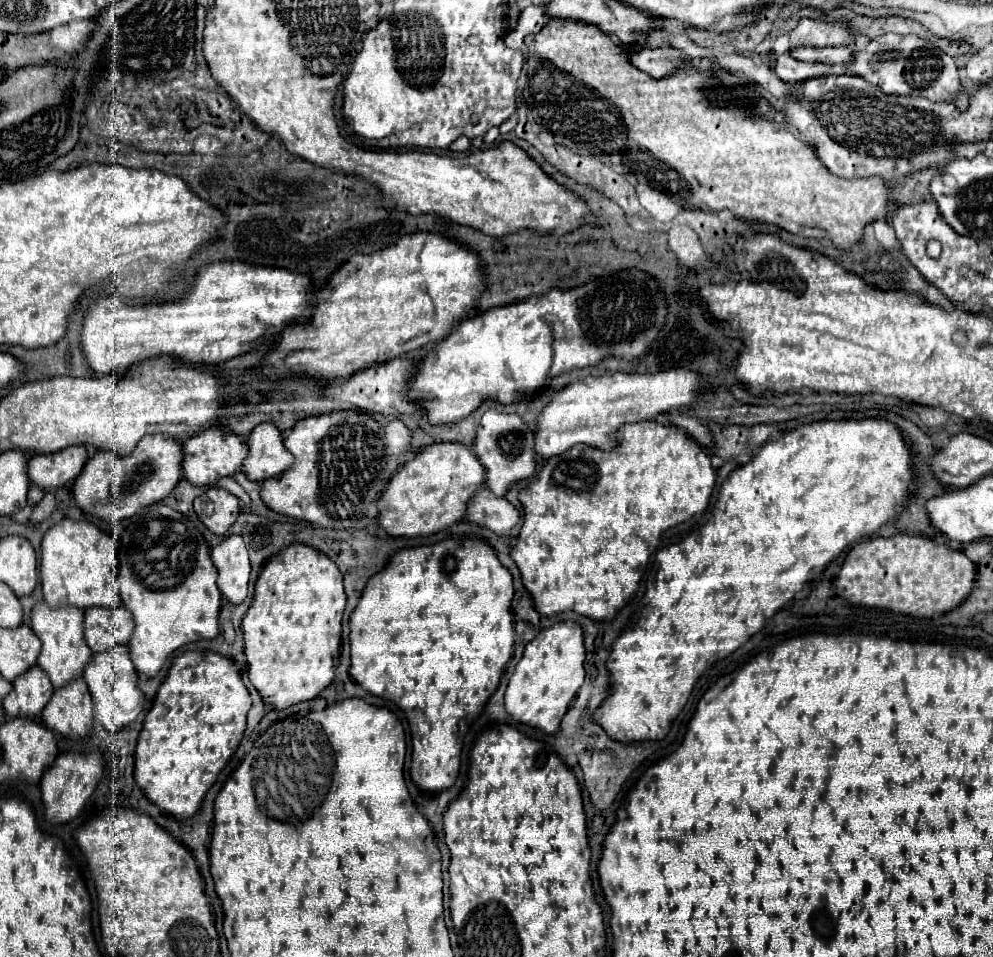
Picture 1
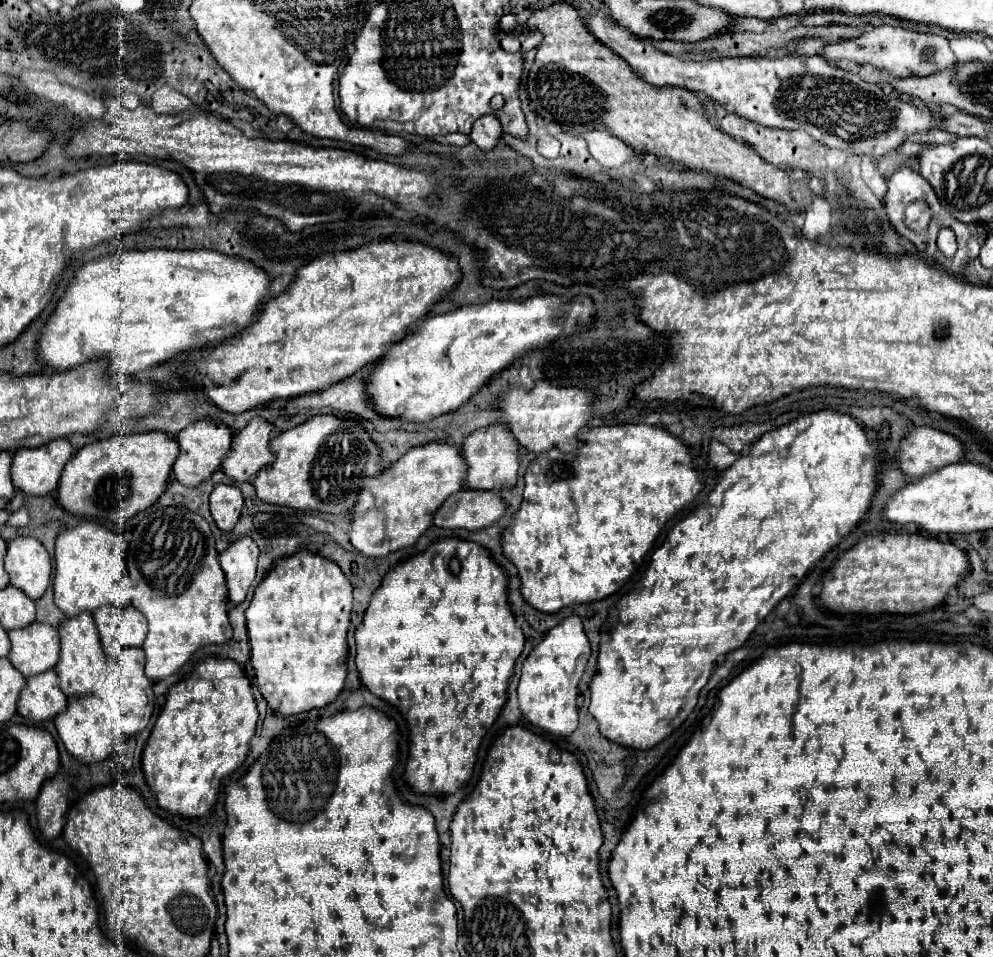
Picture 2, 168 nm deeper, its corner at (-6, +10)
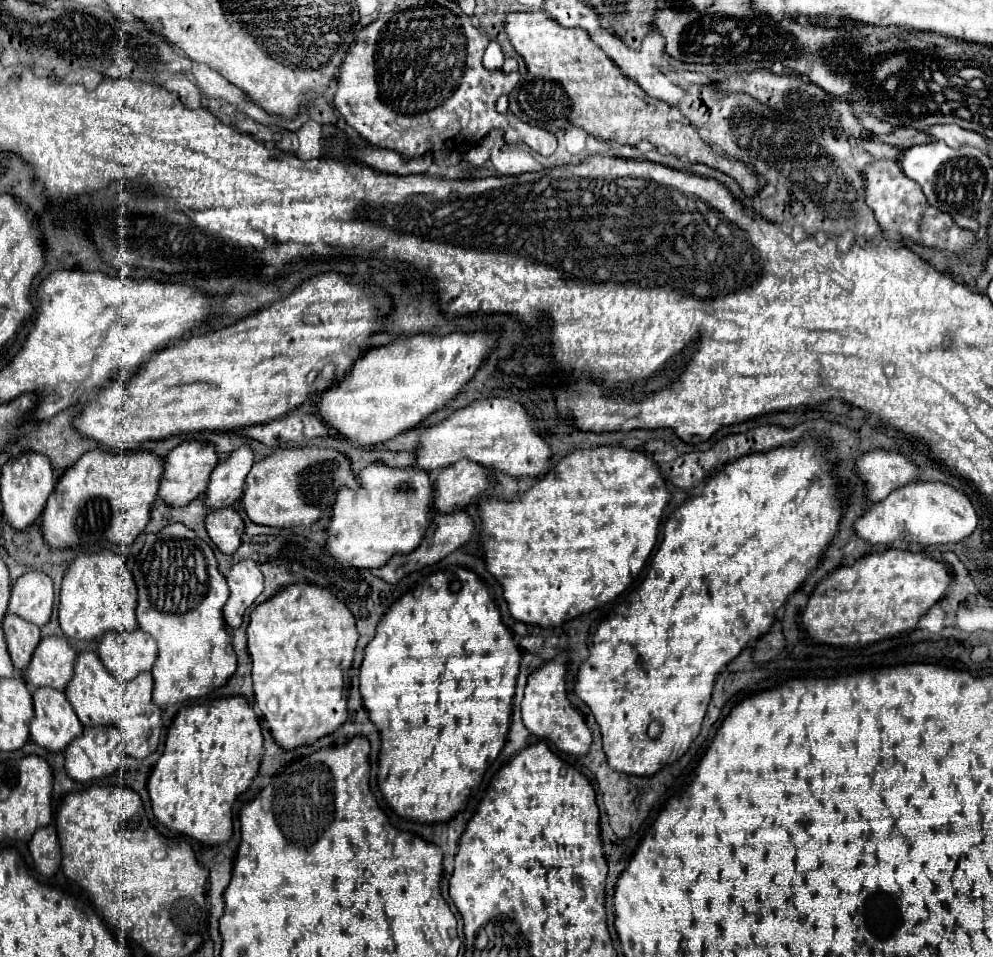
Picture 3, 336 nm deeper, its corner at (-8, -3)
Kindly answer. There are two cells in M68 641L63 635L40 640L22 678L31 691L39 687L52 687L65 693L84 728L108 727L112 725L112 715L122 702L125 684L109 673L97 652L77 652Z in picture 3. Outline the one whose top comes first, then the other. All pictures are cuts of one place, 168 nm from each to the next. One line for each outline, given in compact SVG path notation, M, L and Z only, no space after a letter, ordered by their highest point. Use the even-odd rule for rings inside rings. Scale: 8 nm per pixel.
M63 635L40 640L22 676L31 691L52 687L63 692L68 688L79 654L68 641Z
M79 652L74 667L74 677L68 688L63 691L84 728L112 725L112 715L119 708L124 692L125 684L118 682L116 677L109 673L99 660L97 652Z

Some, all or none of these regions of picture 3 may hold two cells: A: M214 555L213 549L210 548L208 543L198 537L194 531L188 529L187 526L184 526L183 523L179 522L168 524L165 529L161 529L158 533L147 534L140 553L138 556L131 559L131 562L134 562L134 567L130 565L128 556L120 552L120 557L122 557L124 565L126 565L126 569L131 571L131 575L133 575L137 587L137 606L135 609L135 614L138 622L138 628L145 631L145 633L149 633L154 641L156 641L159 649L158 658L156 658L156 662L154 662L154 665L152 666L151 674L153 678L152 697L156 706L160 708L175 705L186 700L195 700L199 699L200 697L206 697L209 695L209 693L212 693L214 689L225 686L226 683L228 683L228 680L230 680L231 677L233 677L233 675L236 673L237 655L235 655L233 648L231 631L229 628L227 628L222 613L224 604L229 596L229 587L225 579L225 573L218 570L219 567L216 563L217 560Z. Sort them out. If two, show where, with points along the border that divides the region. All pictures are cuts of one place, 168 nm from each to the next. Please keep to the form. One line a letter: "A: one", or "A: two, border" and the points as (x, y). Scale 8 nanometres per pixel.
A: one

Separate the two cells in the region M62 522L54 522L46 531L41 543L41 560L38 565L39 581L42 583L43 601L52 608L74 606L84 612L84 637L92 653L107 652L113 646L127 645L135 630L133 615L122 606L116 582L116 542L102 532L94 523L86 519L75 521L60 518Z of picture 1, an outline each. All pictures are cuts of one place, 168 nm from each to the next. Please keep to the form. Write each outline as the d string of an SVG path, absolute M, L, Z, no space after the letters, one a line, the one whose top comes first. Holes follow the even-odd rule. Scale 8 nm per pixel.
M60 518L62 522L54 522L46 531L41 543L41 560L38 565L39 581L42 583L43 601L52 608L74 606L82 611L87 608L101 606L117 609L122 606L116 582L116 542L102 532L94 523L86 519L75 521L70 518Z
M95 606L83 612L84 637L92 653L107 652L113 646L129 644L135 630L129 610Z

